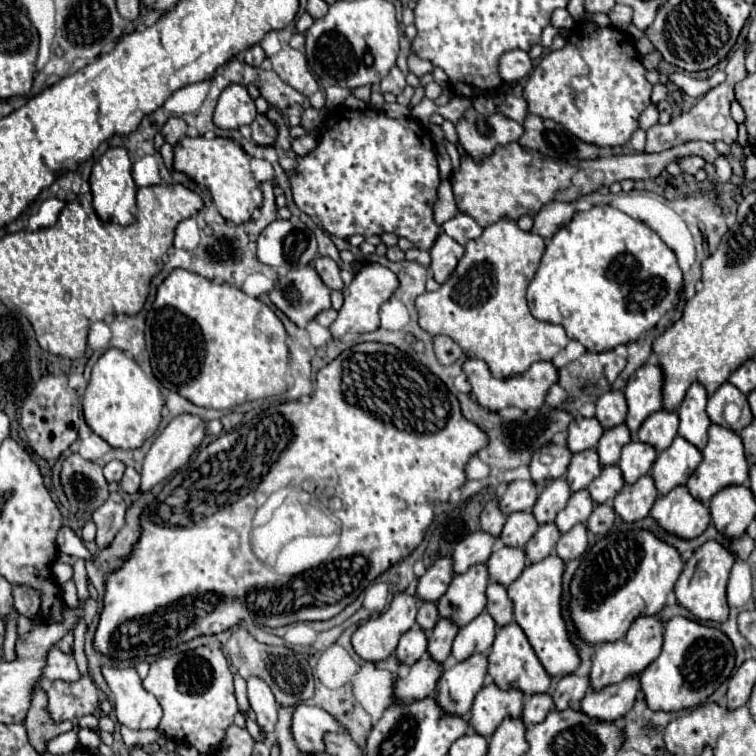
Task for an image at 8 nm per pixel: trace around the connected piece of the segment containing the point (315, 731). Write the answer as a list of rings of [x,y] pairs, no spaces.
[[[300,704],[292,714],[292,734],[304,754],[318,754],[326,750],[324,736],[328,732],[342,732],[344,726],[324,708]]]

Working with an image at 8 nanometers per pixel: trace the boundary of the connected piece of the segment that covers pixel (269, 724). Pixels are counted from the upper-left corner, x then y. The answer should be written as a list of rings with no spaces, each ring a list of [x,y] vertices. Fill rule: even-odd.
[[[250,678],[248,680],[248,700],[252,710],[256,712],[256,722],[258,726],[270,734],[274,732],[274,724],[276,724],[276,716],[278,716],[278,706],[274,702],[274,696],[270,692],[270,688],[260,682],[260,678]]]

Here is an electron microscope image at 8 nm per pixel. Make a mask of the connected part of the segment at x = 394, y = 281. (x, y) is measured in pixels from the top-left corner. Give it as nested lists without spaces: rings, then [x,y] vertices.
[[[378,262],[362,266],[360,272],[350,282],[350,286],[346,286],[342,292],[344,294],[344,306],[338,310],[338,318],[330,326],[332,336],[340,338],[346,332],[372,332],[372,330],[376,330],[380,326],[378,310],[384,302],[388,302],[392,298],[392,294],[398,290],[398,286],[400,286],[400,280],[390,268],[386,268]]]

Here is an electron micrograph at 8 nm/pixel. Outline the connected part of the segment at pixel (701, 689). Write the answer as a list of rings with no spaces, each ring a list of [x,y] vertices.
[[[674,616],[664,628],[664,646],[660,656],[640,674],[644,698],[652,710],[684,710],[702,704],[724,680],[730,678],[736,662],[732,640],[718,628],[700,624],[686,616]]]

